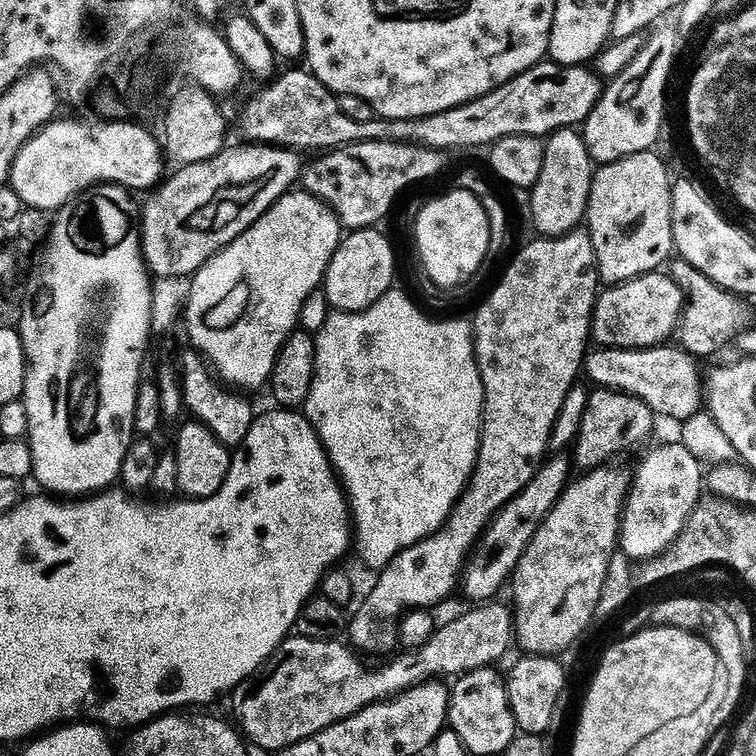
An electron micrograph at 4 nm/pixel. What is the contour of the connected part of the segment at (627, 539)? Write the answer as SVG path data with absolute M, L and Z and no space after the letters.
M683 442L654 449L631 477L631 488L620 520L619 551L632 562L662 555L682 534L705 488L705 469L698 456Z

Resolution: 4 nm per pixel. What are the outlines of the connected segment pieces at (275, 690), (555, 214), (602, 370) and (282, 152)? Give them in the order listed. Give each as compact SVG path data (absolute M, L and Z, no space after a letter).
M488 602L488 603L485 603L483 606L473 607L473 608L476 608L473 610L473 612L468 612L465 614L465 616L460 616L457 618L457 620L450 621L449 624L445 626L445 628L443 625L443 627L441 627L438 631L436 631L435 634L433 636L431 636L431 638L429 638L429 640L426 641L424 645L421 646L421 648L414 648L411 650L401 651L401 653L402 653L401 656L393 655L391 658L388 658L388 659L393 658L393 660L388 660L385 662L385 664L378 665L377 668L367 668L367 666L364 665L362 661L360 661L360 660L363 660L361 653L357 652L355 648L353 648L353 647L349 646L347 643L345 643L345 641L343 639L315 640L314 638L302 638L301 636L297 636L295 634L289 635L287 638L281 639L280 645L278 646L278 650L273 654L273 656L270 657L269 660L267 660L267 662L265 662L260 667L260 669L258 669L258 671L252 675L252 677L250 677L248 680L244 680L243 682L241 682L239 684L239 686L237 686L235 692L231 693L230 701L232 700L232 712L234 715L236 715L236 720L234 719L235 727L237 729L239 729L239 731L242 733L243 739L245 741L247 741L247 743L249 745L257 744L258 747L265 748L266 751L272 752L272 754L276 754L276 753L279 753L280 749L282 749L282 748L289 748L290 745L292 745L292 744L297 744L298 742L302 742L306 738L310 738L311 736L316 736L322 730L326 730L330 726L334 726L338 722L342 722L343 720L345 720L346 718L350 718L354 714L358 714L366 706L370 706L371 704L379 704L381 700L391 700L392 697L400 695L400 693L407 690L407 688L415 688L417 684L423 684L425 682L431 681L433 678L444 678L444 677L440 677L440 676L452 676L451 678L459 678L459 677L463 676L465 672L473 672L474 670L478 670L479 668L487 668L489 666L495 665L497 663L495 660L502 659L503 656L506 655L507 652L511 650L511 648L514 648L514 612L513 612L513 609L511 607L509 607L509 605L507 608L506 605L500 604L500 603L501 602Z
M564 128L547 137L542 174L538 174L538 182L530 189L532 224L540 231L537 233L541 237L565 236L567 232L577 231L585 223L593 175L594 161L579 131Z
M680 346L658 348L600 348L589 351L582 369L585 377L593 380L596 388L609 388L615 392L625 392L650 406L657 417L669 416L677 422L685 422L701 411L705 403L705 377L698 365L697 357L691 356Z
M244 142L241 145L241 148L225 147L208 161L186 165L173 171L173 176L169 175L149 195L153 196L144 208L144 221L141 224L139 221L138 239L144 263L153 277L191 277L210 257L234 242L250 226L254 226L254 222L258 222L258 218L262 218L266 210L270 210L297 187L306 167L305 161L300 161L303 160L301 153L293 152L291 148L274 148L267 144Z

